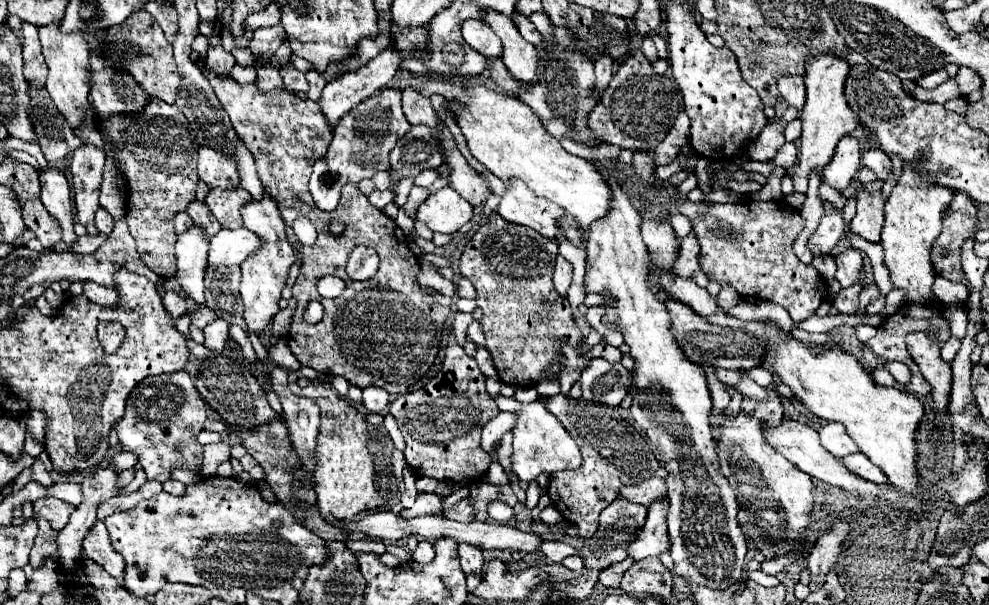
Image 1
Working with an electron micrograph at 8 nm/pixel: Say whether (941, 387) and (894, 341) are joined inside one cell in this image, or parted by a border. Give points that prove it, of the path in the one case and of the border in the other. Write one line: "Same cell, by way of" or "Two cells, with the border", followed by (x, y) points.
Two cells, with the border (931, 394), (931, 385), (922, 375), (919, 368), (915, 366), (915, 361), (912, 359), (905, 342), (908, 333), (923, 331)

